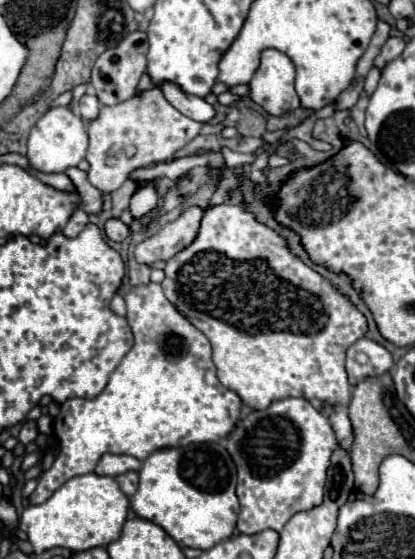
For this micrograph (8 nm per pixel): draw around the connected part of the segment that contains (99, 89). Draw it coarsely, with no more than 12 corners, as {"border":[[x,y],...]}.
{"border":[[129,33],[99,55],[91,87],[101,105],[137,93],[147,35]]}

